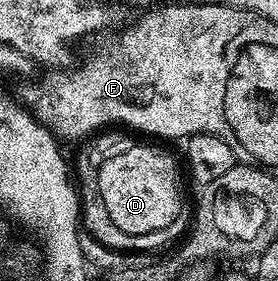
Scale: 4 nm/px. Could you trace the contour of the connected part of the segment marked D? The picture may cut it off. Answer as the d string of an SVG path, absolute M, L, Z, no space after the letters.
M129 147L119 151L106 157L97 169L99 193L103 193L103 205L107 205L111 221L128 235L149 235L171 225L182 214L177 167L172 157L157 147Z

